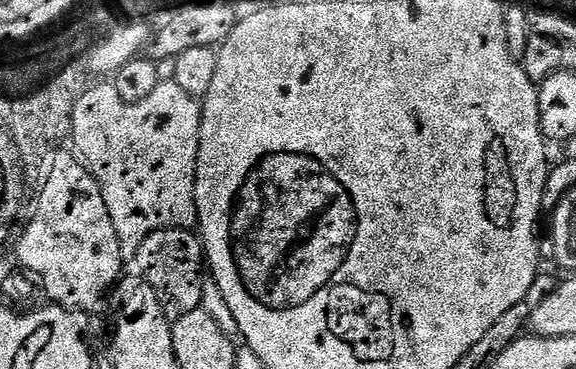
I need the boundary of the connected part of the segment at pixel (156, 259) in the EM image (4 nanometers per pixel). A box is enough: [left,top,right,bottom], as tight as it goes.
[135,229,206,321]

